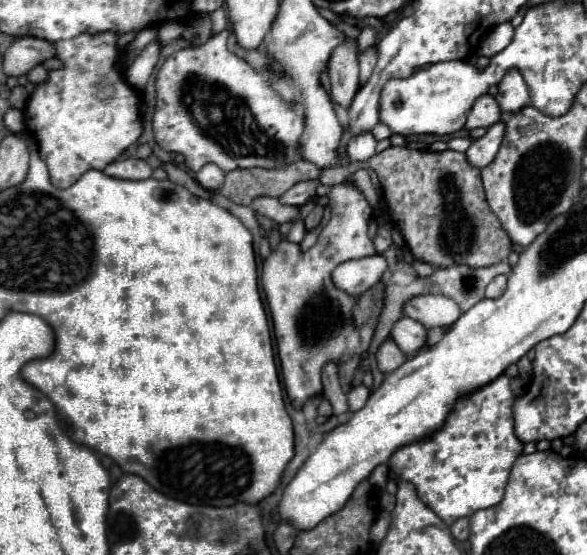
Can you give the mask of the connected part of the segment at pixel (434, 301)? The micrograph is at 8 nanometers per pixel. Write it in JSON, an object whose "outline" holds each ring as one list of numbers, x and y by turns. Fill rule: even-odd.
{"outline":[[428,294,412,298,406,306,406,316,424,324,426,328,450,328,458,316,462,316,462,310,446,296]]}

